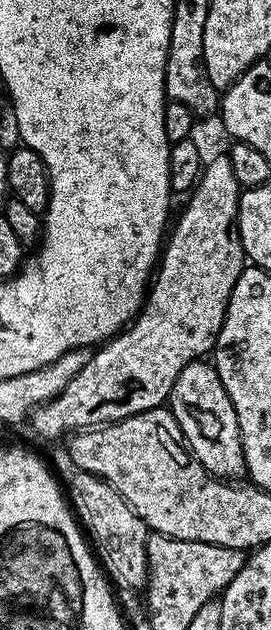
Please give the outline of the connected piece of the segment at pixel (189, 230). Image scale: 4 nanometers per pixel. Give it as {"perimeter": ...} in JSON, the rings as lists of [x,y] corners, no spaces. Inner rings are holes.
{"perimeter":[[[220,155],[201,168],[196,188],[185,200],[189,201],[167,234],[158,268],[151,278],[140,312],[127,328],[103,342],[91,354],[86,367],[82,367],[82,371],[70,380],[61,394],[37,406],[30,421],[42,436],[60,437],[63,433],[72,435],[77,431],[112,425],[130,415],[145,413],[147,409],[161,408],[171,398],[174,383],[178,375],[182,375],[182,367],[191,361],[207,358],[215,350],[218,331],[222,331],[226,307],[230,303],[230,291],[234,291],[234,283],[238,283],[238,275],[242,275],[246,267],[238,231],[241,192],[242,187],[238,179],[234,179],[234,167],[230,167],[228,156]]]}

